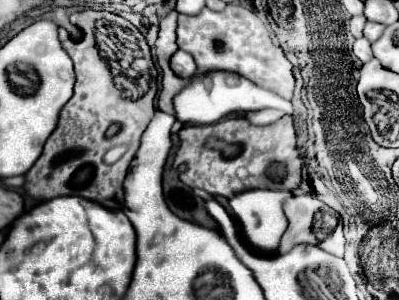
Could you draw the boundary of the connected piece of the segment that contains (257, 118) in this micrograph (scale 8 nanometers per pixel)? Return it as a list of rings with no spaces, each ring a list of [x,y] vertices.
[[[261,109],[261,111],[249,111],[249,113],[245,113],[245,117],[249,119],[249,123],[269,125],[269,123],[277,121],[279,117],[283,117],[283,113],[275,111],[275,109]]]

